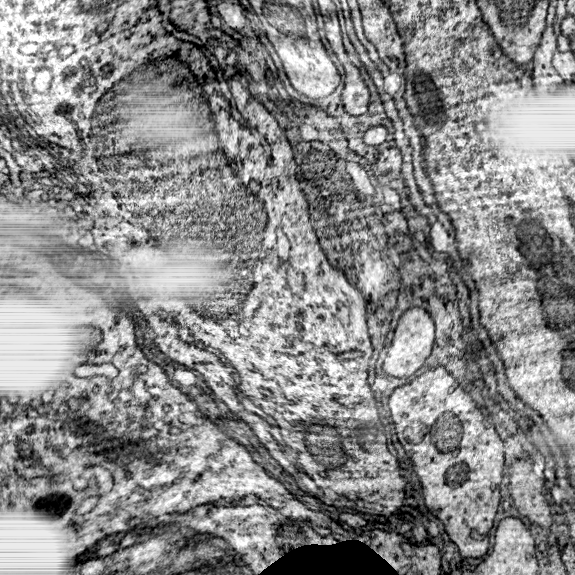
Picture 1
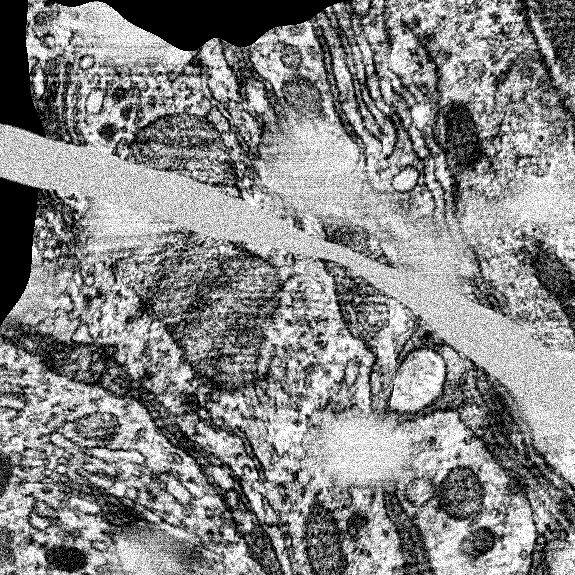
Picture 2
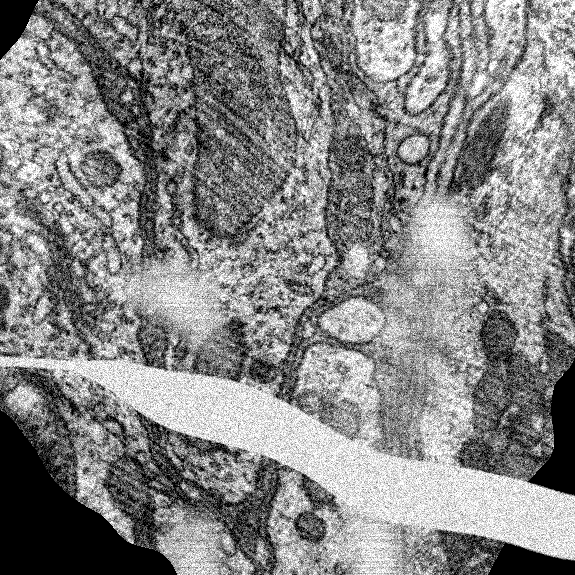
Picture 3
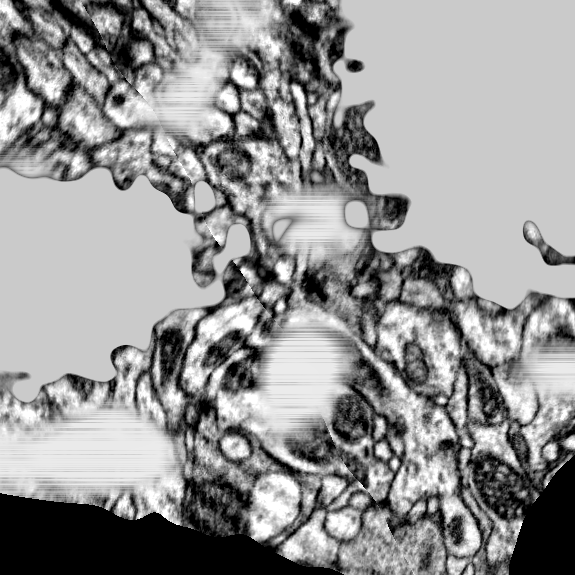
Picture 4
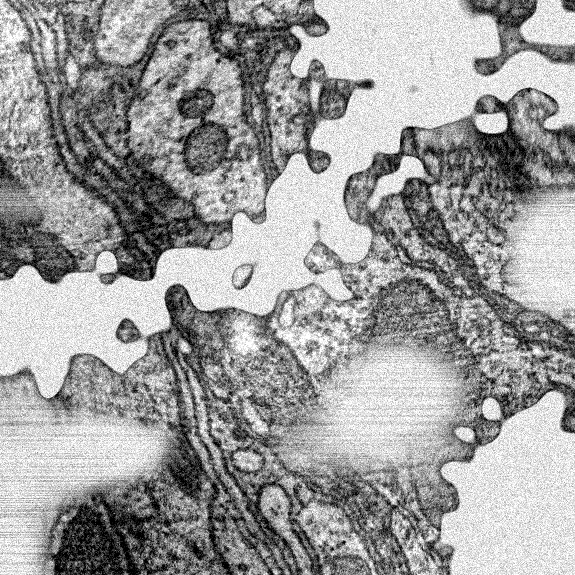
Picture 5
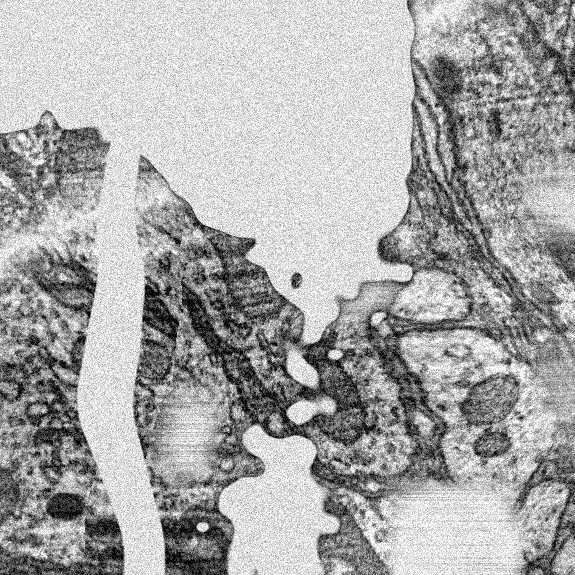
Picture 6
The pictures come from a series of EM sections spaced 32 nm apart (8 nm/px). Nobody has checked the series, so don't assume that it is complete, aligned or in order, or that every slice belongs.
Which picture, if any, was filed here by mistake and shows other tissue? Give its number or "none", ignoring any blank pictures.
4

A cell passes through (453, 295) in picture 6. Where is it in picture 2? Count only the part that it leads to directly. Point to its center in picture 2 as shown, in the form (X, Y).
(419, 379)

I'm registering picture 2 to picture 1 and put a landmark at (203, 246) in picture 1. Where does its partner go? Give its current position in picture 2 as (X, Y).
(201, 302)

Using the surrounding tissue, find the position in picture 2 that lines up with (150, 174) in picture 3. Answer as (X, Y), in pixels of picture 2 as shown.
(145, 398)

